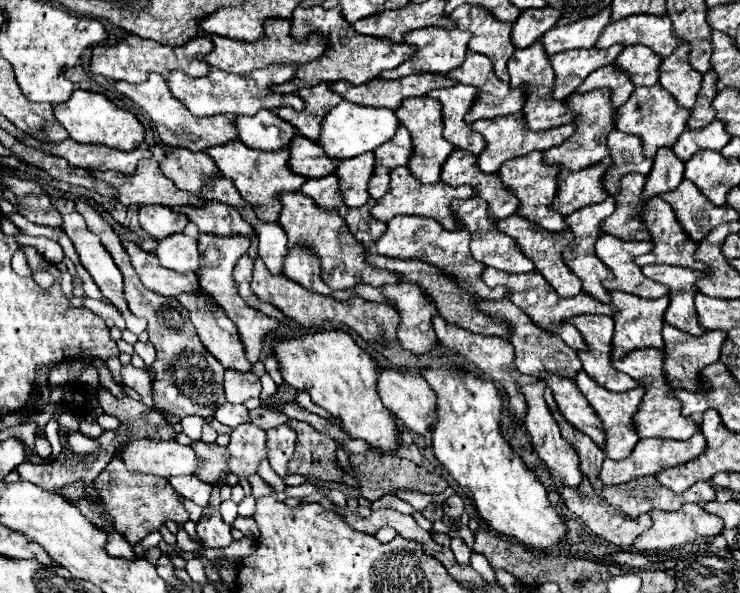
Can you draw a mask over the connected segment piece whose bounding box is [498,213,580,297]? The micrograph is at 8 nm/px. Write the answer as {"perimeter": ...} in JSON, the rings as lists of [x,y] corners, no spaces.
{"perimeter":[[[510,215],[508,219],[500,219],[498,229],[504,231],[506,235],[510,235],[520,249],[534,261],[536,271],[542,273],[546,277],[546,281],[554,287],[554,291],[560,297],[576,297],[580,293],[580,279],[576,279],[576,275],[572,275],[572,271],[568,271],[568,265],[562,259],[562,251],[564,247],[568,247],[568,243],[572,243],[572,231],[560,231],[560,233],[552,233],[552,231],[544,231],[542,227],[536,227],[536,223],[528,223],[522,215]]]}

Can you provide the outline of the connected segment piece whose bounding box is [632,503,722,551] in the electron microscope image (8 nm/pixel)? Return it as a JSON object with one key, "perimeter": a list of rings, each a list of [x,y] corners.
{"perimeter":[[[686,503],[674,513],[652,511],[650,517],[652,527],[632,545],[636,551],[669,551],[676,545],[698,537],[712,537],[722,531],[722,521],[702,511],[696,503]]]}

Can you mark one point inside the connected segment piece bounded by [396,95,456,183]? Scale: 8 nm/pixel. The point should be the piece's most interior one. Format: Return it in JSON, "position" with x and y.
{"position":[422,115]}

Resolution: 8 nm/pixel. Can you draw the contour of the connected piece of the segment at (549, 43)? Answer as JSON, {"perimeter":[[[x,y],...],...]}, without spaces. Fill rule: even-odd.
{"perimeter":[[[606,7],[604,11],[600,11],[588,19],[580,19],[580,23],[570,23],[564,27],[550,29],[542,37],[546,53],[554,55],[554,53],[568,51],[568,49],[594,47],[600,37],[600,31],[610,23],[610,13],[612,13],[610,7]]]}

